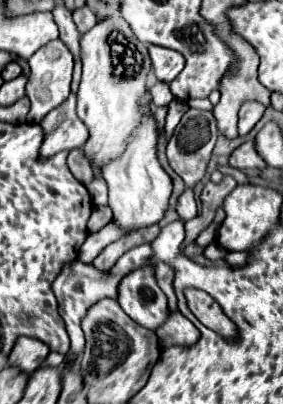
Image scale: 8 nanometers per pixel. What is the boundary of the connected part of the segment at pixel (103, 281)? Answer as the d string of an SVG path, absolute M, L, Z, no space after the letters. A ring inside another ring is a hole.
M142 244L142 246L138 246L138 248L128 250L126 254L122 254L122 256L118 258L118 262L116 262L110 270L98 270L96 266L84 264L82 260L72 260L72 262L68 262L68 264L62 268L62 272L58 274L58 278L56 278L54 284L52 284L52 290L54 290L56 298L58 298L60 316L62 316L64 322L66 322L66 330L68 330L70 342L72 342L68 356L80 356L80 352L82 352L82 348L84 348L84 332L82 332L82 328L80 328L80 322L82 322L86 310L88 310L94 302L98 302L100 298L106 298L106 296L116 298L116 294L118 294L118 282L120 282L130 270L136 270L138 266L144 266L146 262L152 262L150 244Z

